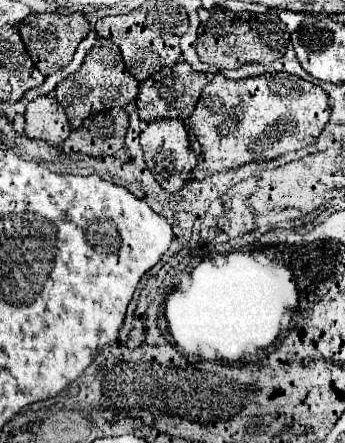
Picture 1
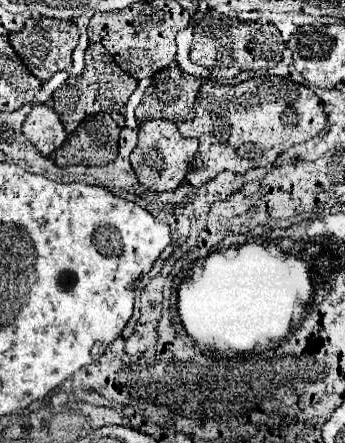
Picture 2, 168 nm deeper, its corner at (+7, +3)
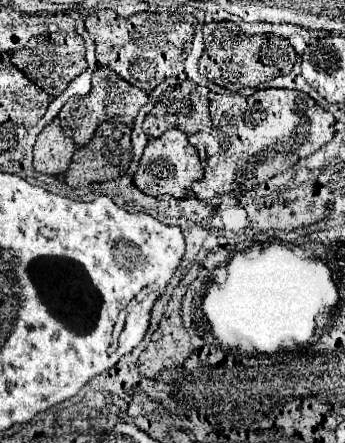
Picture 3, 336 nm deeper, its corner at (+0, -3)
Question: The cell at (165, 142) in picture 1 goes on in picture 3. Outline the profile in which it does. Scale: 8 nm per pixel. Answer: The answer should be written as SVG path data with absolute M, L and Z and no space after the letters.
M168 130L160 138L150 140L142 158L140 168L134 174L134 184L148 196L162 196L170 194L174 198L184 198L192 184L202 180L204 170L198 158L198 150L188 142L186 134L180 130Z

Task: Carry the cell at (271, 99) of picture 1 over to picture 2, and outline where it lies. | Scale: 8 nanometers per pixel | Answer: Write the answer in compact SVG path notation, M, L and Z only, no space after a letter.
M281 76L251 78L237 86L223 86L209 80L197 94L195 118L179 124L181 136L199 140L195 170L187 174L187 180L191 186L201 186L223 170L245 174L251 168L267 166L275 162L281 152L311 140L323 128L323 102L303 84Z

